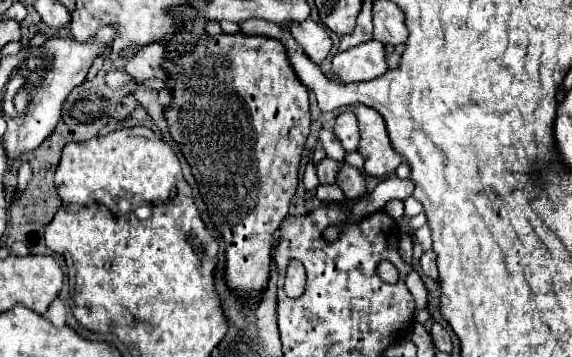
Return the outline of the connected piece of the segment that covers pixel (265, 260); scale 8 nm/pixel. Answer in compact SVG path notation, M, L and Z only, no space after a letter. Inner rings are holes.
M262 35L204 37L190 51L170 57L164 73L172 81L172 107L166 111L166 121L192 167L210 219L224 237L228 285L242 301L258 299L270 279L274 233L288 215L290 199L298 185L300 155L310 133L308 89L288 63L284 45ZM222 57L230 57L230 69L222 67Z

